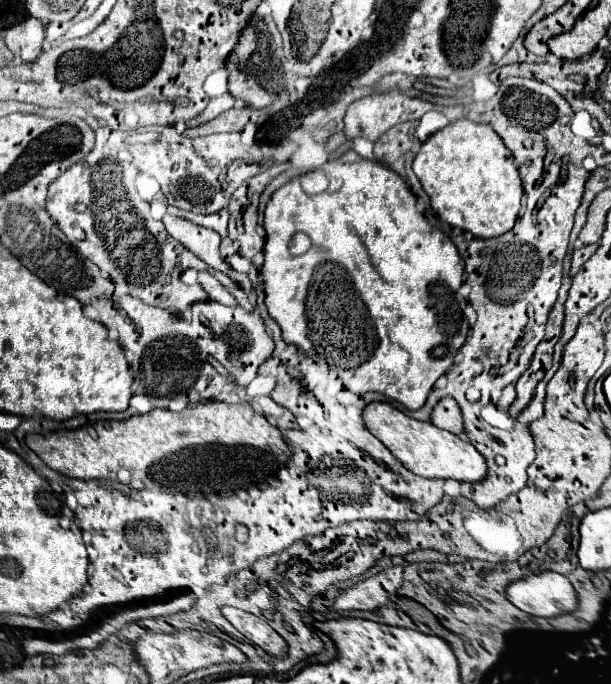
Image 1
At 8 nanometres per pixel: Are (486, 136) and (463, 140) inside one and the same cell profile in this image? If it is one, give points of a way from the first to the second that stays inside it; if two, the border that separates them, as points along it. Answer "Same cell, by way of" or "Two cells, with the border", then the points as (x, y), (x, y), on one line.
Same cell, by way of (478, 151)

